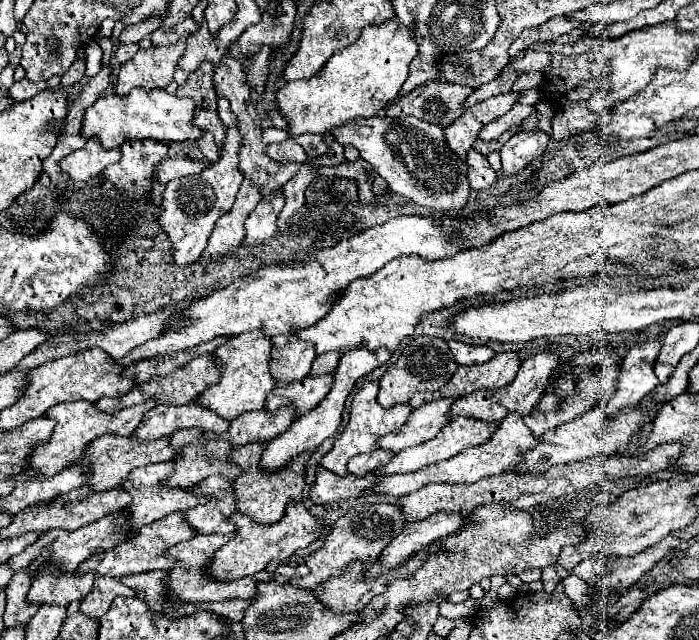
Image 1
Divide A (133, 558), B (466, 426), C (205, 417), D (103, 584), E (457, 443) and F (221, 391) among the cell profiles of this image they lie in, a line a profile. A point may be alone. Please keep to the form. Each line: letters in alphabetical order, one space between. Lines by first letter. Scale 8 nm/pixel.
A
B E
C
D
F

